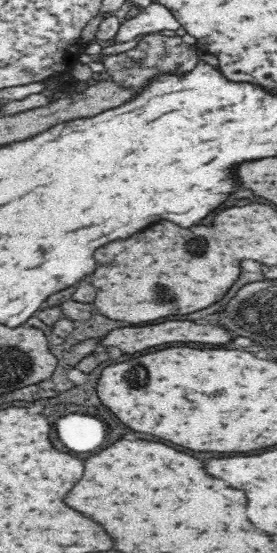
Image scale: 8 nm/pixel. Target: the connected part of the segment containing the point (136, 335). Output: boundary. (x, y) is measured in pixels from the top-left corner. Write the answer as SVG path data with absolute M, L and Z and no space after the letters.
M166 321L158 325L146 325L146 327L124 327L124 329L114 329L106 337L100 339L99 349L106 349L110 345L120 347L124 353L138 353L150 347L166 345L166 343L212 343L212 345L222 345L232 339L232 333L226 331L220 325L196 325L194 321Z

